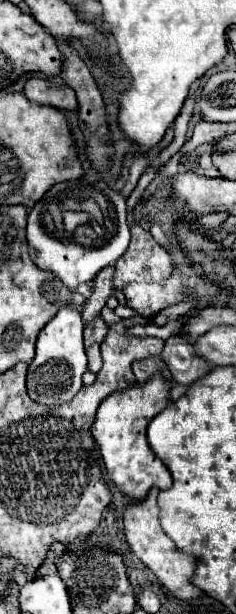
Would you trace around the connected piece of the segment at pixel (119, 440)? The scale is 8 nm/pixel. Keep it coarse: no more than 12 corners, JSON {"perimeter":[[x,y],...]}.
{"perimeter":[[155,375],[113,393],[91,425],[107,477],[131,501],[169,489],[149,419],[169,403]]}

